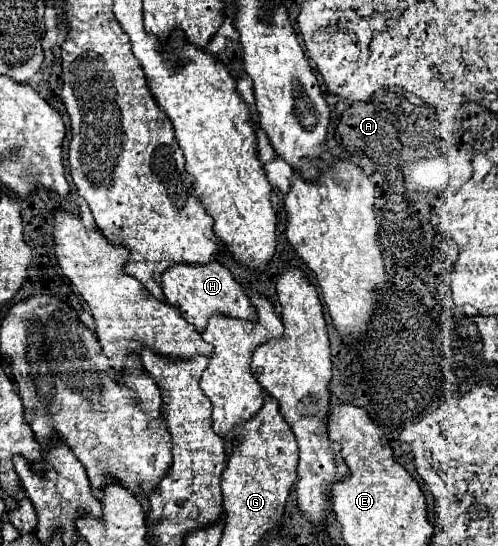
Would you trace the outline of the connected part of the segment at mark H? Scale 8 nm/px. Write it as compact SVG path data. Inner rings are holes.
M213 259L205 265L189 265L189 263L175 263L171 265L163 277L161 277L161 289L167 297L169 303L179 305L181 315L195 325L195 329L201 333L201 329L205 329L207 319L215 313L221 315L229 315L229 317L241 317L241 319L255 319L255 309L249 303L247 295L243 293L241 285L233 279L231 271L219 261Z

